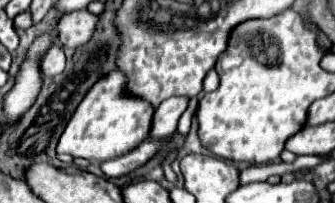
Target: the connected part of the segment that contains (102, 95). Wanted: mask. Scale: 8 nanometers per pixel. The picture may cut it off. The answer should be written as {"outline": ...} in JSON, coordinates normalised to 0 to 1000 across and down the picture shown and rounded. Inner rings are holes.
{"outline":[[[340,345],[287,404],[179,670],[173,759],[310,798],[382,759],[412,729],[424,690],[442,690],[460,591],[460,522],[448,522],[430,483],[376,483],[364,443],[376,443],[376,374],[358,345]]]}

